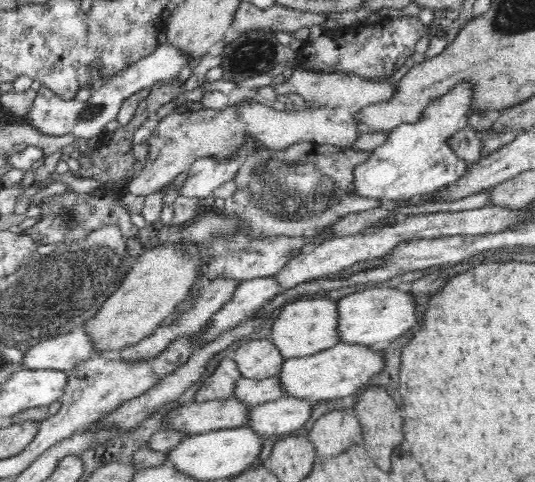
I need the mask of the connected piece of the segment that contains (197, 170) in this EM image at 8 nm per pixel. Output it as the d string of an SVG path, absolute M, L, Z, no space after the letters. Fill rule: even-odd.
M238 151L229 159L205 158L195 161L189 167L187 178L179 188L179 194L187 198L212 196L215 188L235 178L242 164L242 151Z

